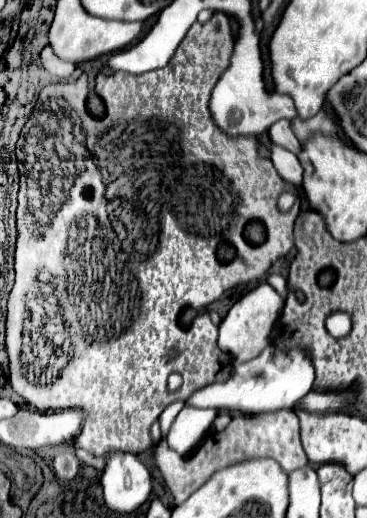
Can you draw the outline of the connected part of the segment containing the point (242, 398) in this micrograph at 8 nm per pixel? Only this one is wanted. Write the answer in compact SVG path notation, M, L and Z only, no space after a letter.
M274 344L266 346L266 350L244 362L234 366L236 372L226 382L216 382L210 386L204 386L196 390L186 404L196 406L196 408L214 408L214 410L238 410L246 414L260 414L260 412L276 412L282 408L292 408L304 394L308 394L314 386L314 366L312 358L300 350L300 346L290 348L282 352Z

